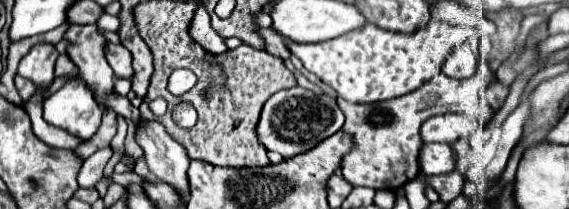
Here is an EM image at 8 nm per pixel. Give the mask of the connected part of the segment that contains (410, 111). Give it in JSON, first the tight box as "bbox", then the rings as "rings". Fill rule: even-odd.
{"bbox":[337,75,485,189],"rings":[[[437,75],[413,93],[405,97],[395,97],[393,101],[379,101],[377,105],[351,105],[337,97],[337,105],[345,113],[343,129],[353,137],[355,147],[345,155],[341,173],[353,187],[371,189],[397,189],[407,181],[413,181],[419,173],[419,149],[423,141],[419,137],[419,127],[425,119],[441,113],[463,113],[477,105],[481,91],[485,93],[485,81],[475,75],[471,79],[451,79],[447,75]]]}

